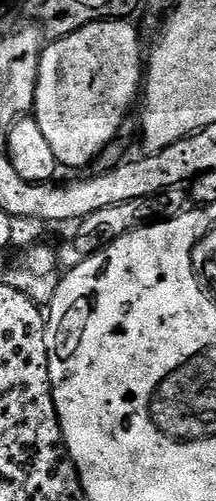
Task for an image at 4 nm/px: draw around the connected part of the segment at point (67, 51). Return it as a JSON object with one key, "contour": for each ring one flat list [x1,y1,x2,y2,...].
{"contour":[[92,22,43,47,34,117,61,167,91,167,102,151,119,139,132,105,141,97,146,54,140,51,140,34,130,23]]}

